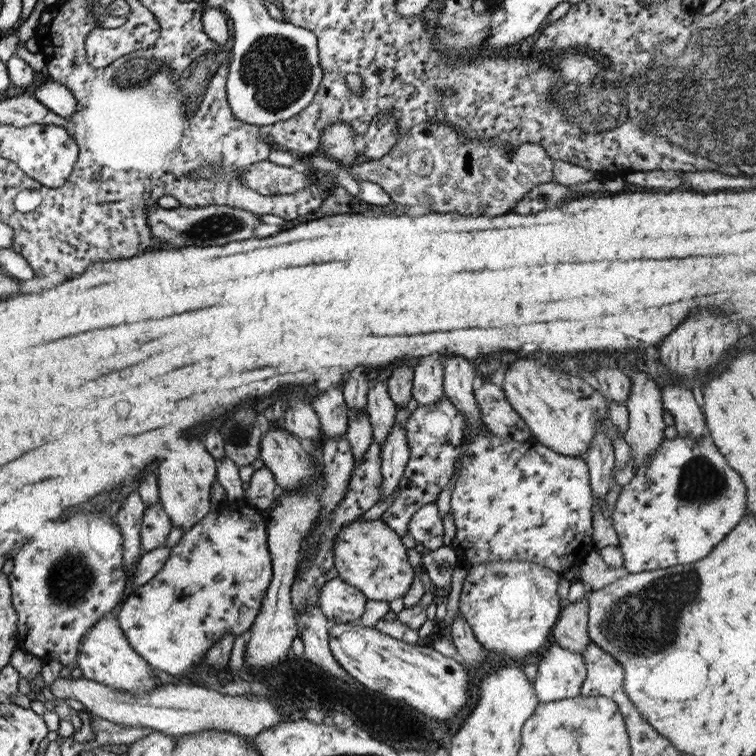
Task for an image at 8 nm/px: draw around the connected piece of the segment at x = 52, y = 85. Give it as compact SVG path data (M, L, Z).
M43 79L41 84L33 90L31 96L50 110L57 119L68 117L75 110L74 96L65 86L53 79Z

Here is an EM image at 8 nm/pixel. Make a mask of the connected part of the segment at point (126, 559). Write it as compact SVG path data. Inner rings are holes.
M132 491L119 508L117 516L113 514L113 522L119 527L122 536L122 565L124 570L139 556L140 528L145 508L138 491Z

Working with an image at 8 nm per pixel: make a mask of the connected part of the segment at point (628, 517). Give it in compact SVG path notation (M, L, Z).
M709 437L664 439L657 454L639 464L632 478L620 486L620 492L611 514L612 527L616 532L623 557L622 566L628 573L664 569L689 564L709 554L709 551L741 520L745 514L745 488L724 456Z

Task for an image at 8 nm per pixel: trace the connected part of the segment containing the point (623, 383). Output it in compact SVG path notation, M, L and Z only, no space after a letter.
M597 366L595 368L595 378L599 383L599 394L605 400L611 400L619 406L625 406L627 398L629 398L630 380L622 374L615 366Z

